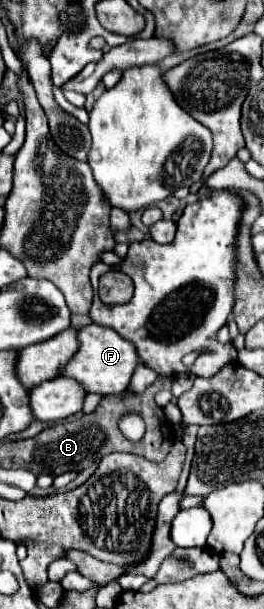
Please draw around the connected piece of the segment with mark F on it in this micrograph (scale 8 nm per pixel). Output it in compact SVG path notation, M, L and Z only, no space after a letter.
M96 324L82 326L76 330L78 338L78 350L62 370L62 376L78 380L82 388L90 394L100 394L100 396L110 396L110 394L120 394L126 390L130 376L134 368L138 366L138 354L132 342L126 342L122 336L118 336L112 328L102 328Z

